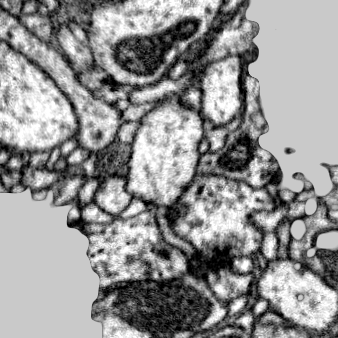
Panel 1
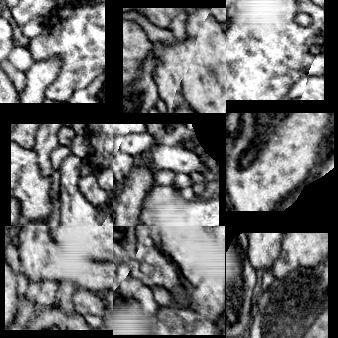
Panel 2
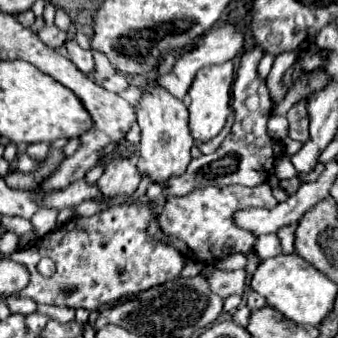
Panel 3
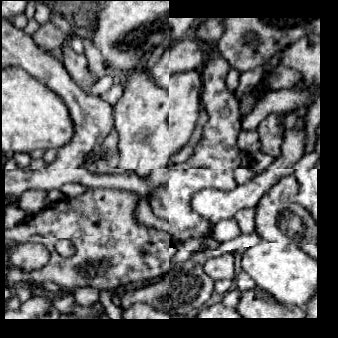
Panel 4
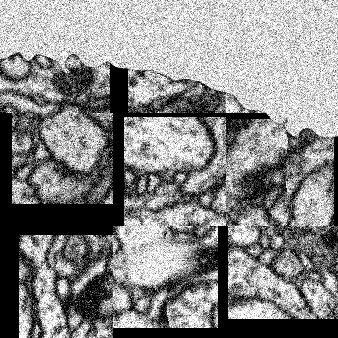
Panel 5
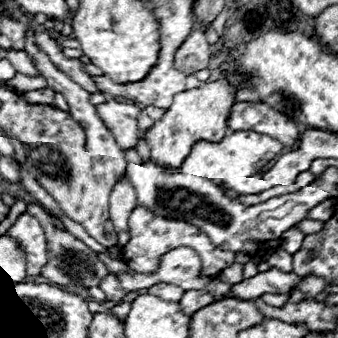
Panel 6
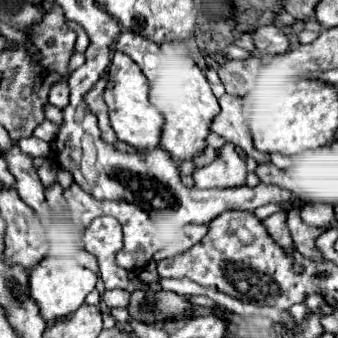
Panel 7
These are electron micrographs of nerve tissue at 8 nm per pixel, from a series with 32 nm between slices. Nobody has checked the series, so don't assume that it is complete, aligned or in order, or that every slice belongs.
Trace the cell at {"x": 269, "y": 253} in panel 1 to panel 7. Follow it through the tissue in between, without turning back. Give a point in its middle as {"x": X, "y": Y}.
{"x": 85, "y": 259}

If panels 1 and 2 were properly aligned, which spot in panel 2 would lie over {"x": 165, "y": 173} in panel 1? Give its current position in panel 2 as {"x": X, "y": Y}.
{"x": 174, "y": 66}

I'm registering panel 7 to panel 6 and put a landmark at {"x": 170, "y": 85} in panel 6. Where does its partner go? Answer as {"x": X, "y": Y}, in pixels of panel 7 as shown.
{"x": 231, "y": 109}

